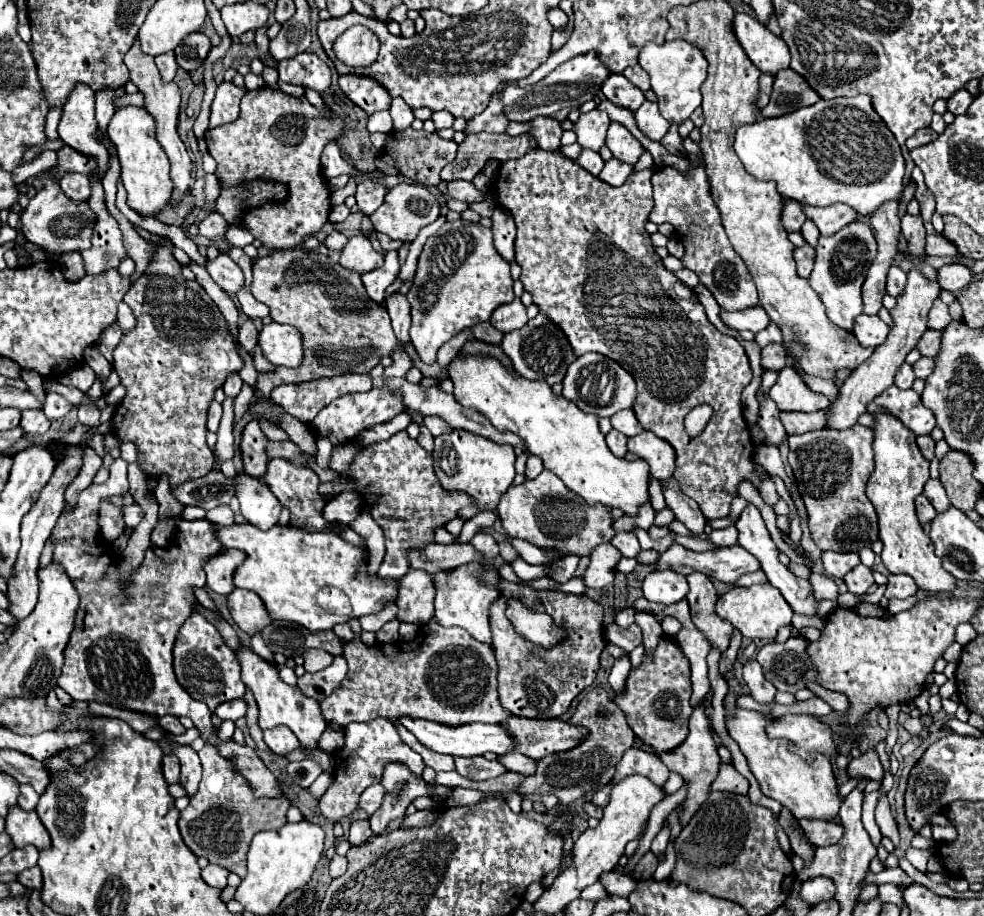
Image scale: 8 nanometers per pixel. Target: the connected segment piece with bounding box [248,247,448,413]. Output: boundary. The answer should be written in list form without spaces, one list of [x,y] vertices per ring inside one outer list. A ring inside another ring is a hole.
[[[300,247],[292,251],[274,251],[268,257],[260,257],[254,263],[252,273],[254,299],[270,307],[270,315],[276,323],[288,323],[300,329],[304,359],[302,365],[294,369],[278,365],[272,371],[258,373],[248,413],[260,401],[266,401],[272,409],[282,409],[280,405],[270,401],[272,389],[282,383],[314,381],[320,377],[346,373],[370,373],[376,365],[380,365],[384,357],[392,357],[392,353],[396,353],[398,349],[404,349],[408,353],[412,365],[418,367],[424,377],[436,379],[436,385],[440,385],[448,377],[448,367],[440,367],[438,363],[422,365],[422,361],[418,361],[418,353],[414,353],[414,347],[410,343],[400,345],[384,303],[370,299],[358,273],[332,263],[326,255]]]

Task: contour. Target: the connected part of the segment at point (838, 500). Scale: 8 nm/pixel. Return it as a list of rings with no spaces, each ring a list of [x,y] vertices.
[[[854,425],[846,431],[834,431],[834,429],[820,429],[810,431],[804,435],[792,435],[788,439],[790,443],[790,455],[788,463],[792,465],[798,491],[802,495],[802,501],[808,511],[808,527],[814,543],[822,551],[860,551],[864,547],[870,547],[878,539],[878,523],[876,523],[876,511],[872,503],[868,501],[864,489],[870,473],[874,471],[874,451],[872,451],[872,431],[862,425]]]

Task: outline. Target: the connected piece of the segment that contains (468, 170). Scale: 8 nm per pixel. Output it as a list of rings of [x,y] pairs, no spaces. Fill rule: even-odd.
[[[474,133],[458,145],[456,159],[442,169],[442,179],[464,179],[472,181],[482,171],[488,159],[518,159],[528,149],[536,147],[530,135],[510,137],[506,133]]]

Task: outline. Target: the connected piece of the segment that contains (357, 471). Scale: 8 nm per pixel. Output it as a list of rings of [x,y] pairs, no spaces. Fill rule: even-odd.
[[[406,431],[392,435],[388,441],[380,441],[362,449],[356,455],[352,471],[348,475],[356,481],[354,487],[340,483],[322,483],[320,493],[324,497],[338,495],[342,491],[358,491],[360,495],[370,495],[370,513],[376,519],[376,523],[386,531],[386,557],[378,569],[378,577],[382,579],[402,577],[410,569],[406,557],[408,547],[424,547],[426,543],[434,541],[434,527],[454,519],[462,507],[470,507],[470,497],[466,497],[466,493],[446,493],[446,489],[434,473],[432,455],[426,449],[422,449],[416,443],[416,439],[412,439]],[[362,487],[368,487],[368,491],[364,491]],[[384,517],[392,517],[402,523],[390,521],[388,525],[386,521],[384,525]]]

